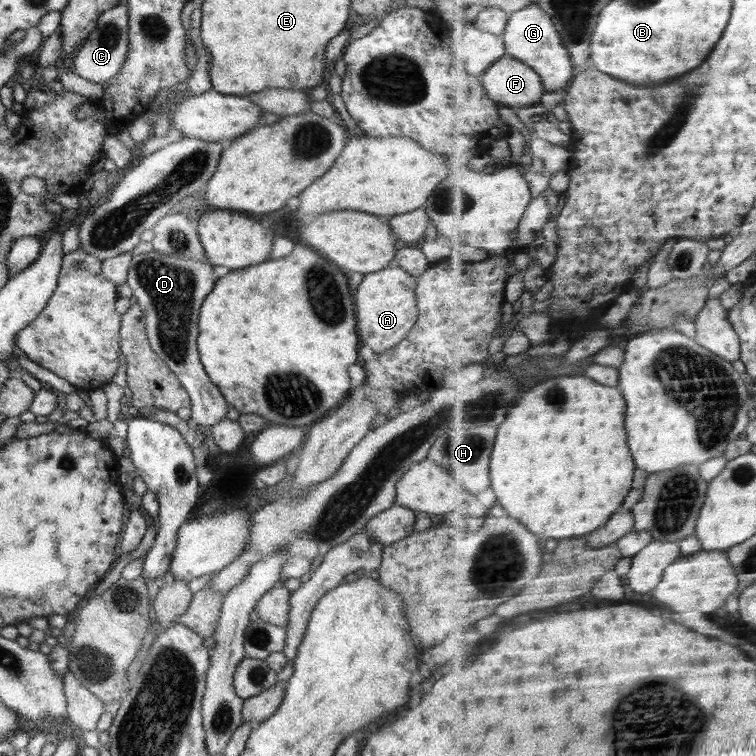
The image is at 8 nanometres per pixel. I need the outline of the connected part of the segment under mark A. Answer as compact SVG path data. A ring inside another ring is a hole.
M393 264L378 272L369 272L363 276L356 288L356 320L360 342L368 344L378 354L390 350L400 340L404 340L418 318L415 288L417 277Z

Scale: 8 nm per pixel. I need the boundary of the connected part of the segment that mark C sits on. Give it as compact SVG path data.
M114 6L100 14L96 28L86 37L84 44L73 58L74 71L83 79L104 84L118 77L129 49L129 17L126 6Z

